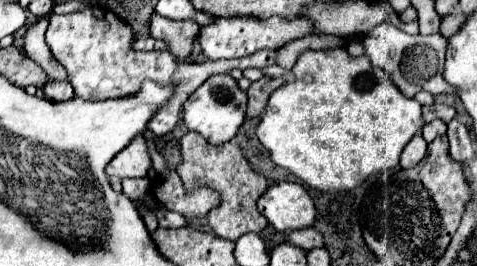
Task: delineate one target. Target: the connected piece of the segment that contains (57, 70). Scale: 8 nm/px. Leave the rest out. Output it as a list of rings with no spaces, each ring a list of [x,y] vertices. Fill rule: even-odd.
[[[41,18],[37,24],[33,24],[25,36],[25,54],[35,60],[51,80],[67,80],[67,72],[65,68],[51,56],[45,40],[43,40],[43,34],[47,30],[47,24],[49,24],[49,18]]]

